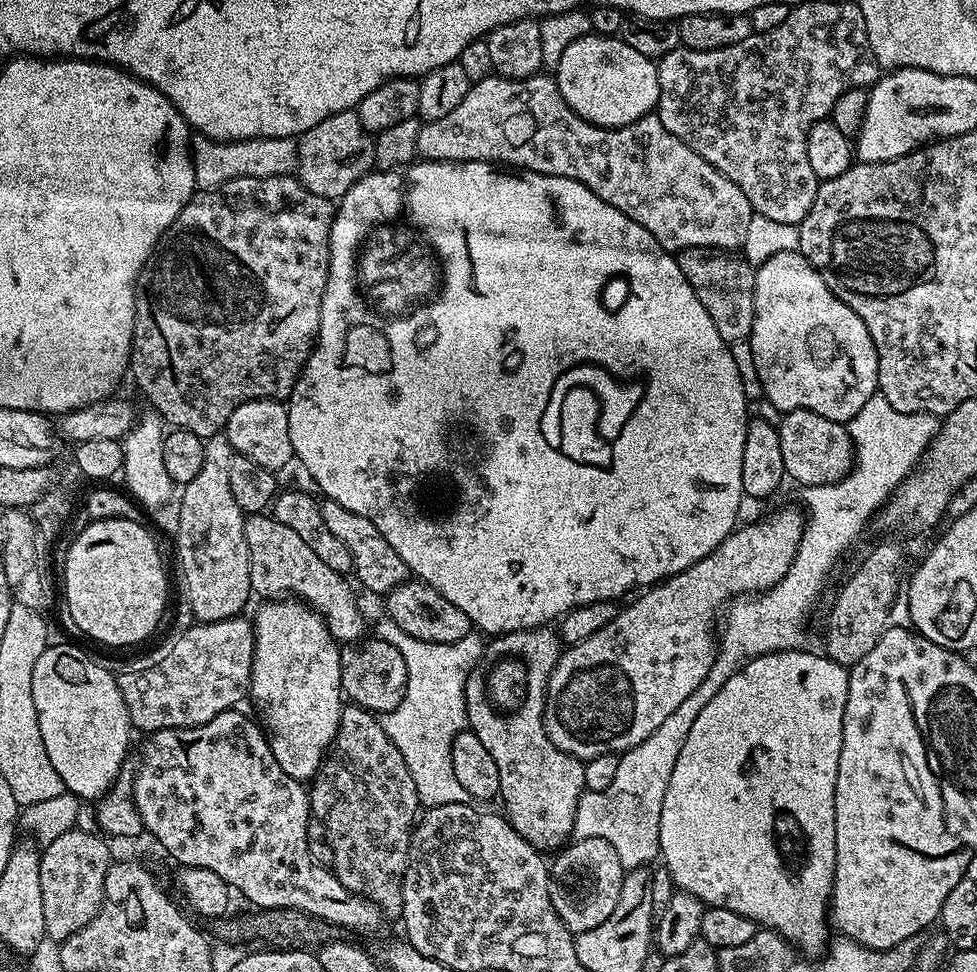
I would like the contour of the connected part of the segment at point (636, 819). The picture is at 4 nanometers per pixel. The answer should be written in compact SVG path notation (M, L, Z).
M879 394L871 396L866 402L866 406L862 406L862 410L858 410L858 414L853 420L847 421L846 427L850 438L852 439L852 447L854 449L854 467L859 470L860 474L854 474L849 472L848 477L845 480L840 480L836 484L827 484L826 486L814 486L813 488L804 488L802 494L804 494L803 507L806 509L806 523L804 525L804 537L800 543L800 549L796 555L796 561L790 566L790 570L782 578L782 582L775 585L775 587L768 589L767 592L753 595L751 598L740 598L735 601L727 609L726 617L728 621L723 621L722 631L718 636L718 651L716 653L716 661L712 664L710 674L704 681L698 686L698 690L694 694L690 694L690 698L686 698L686 702L682 702L682 706L678 706L678 710L674 710L674 714L670 714L670 718L666 718L666 722L662 722L662 726L658 726L658 730L654 730L654 734L650 734L650 738L646 738L638 746L634 746L630 751L623 753L620 756L620 762L618 764L618 775L614 778L614 782L610 786L606 786L606 790L601 792L585 791L584 795L580 797L578 802L578 810L576 811L576 817L574 818L574 826L572 827L576 840L585 840L586 838L602 838L606 842L610 842L610 846L614 846L614 850L618 850L618 858L623 862L625 869L628 870L640 870L648 864L652 859L657 859L660 856L660 823L662 822L662 800L666 798L666 786L670 786L670 774L674 774L674 764L678 762L678 754L682 754L682 746L686 743L686 736L690 734L690 728L694 726L694 720L698 718L698 714L708 702L710 698L714 698L714 694L718 694L718 690L722 687L729 678L736 673L736 671L742 667L745 661L753 660L756 656L765 656L771 652L787 652L789 650L800 650L805 647L804 635L808 632L808 615L812 612L812 607L816 604L816 599L824 592L824 583L828 580L828 575L836 568L836 563L844 556L844 551L859 538L860 535L864 536L866 529L862 527L862 520L868 520L864 516L854 516L854 510L852 510L852 490L854 486L866 486L866 484L878 484L880 482L880 498L882 498L883 504L887 504L888 499L896 493L896 489L903 484L904 479L907 476L911 476L916 471L921 460L924 459L925 452L928 451L930 442L936 436L936 430L938 427L937 417L931 416L923 412L922 414L906 414L902 410L894 410L894 406L890 406L890 402L886 402L886 398Z

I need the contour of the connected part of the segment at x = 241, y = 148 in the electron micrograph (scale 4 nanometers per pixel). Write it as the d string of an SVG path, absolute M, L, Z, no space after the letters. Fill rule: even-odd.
M192 136L192 161L197 189L211 190L220 188L226 182L243 176L270 178L271 176L290 176L296 171L297 141L291 136L286 138L258 138L257 140L232 140L223 144L211 140L209 136Z

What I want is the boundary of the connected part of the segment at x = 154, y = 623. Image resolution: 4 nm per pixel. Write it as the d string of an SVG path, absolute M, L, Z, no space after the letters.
M103 520L85 525L64 556L62 600L68 603L68 616L100 644L109 644L112 648L140 644L159 626L168 604L168 576L164 573L160 548L140 520Z

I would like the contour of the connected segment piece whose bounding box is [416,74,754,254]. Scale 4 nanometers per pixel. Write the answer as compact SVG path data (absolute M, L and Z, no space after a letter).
M493 74L487 76L485 80L475 81L472 89L466 94L466 98L462 98L462 103L455 110L450 110L450 114L446 114L446 118L438 118L437 120L429 120L421 123L420 133L417 136L416 156L421 161L441 160L442 162L450 162L451 164L454 162L486 162L493 166L507 166L512 170L523 170L528 174L561 176L562 178L577 180L578 182L582 182L582 186L586 186L594 194L598 194L598 198L602 198L602 202L606 202L610 206L622 210L622 214L626 214L631 220L638 222L646 230L650 230L653 238L667 252L673 254L679 254L685 248L715 248L717 250L743 249L744 243L746 242L746 230L749 228L750 218L754 214L750 202L746 198L746 194L742 194L742 190L738 190L738 186L734 186L734 182L730 182L730 178L726 178L717 168L710 166L710 162L706 162L706 158L702 158L697 152L690 150L690 146L686 146L686 142L674 138L674 134L670 134L670 130L666 130L666 126L662 126L659 115L646 115L638 122L627 124L621 128L600 128L596 124L586 122L578 114L574 114L574 110L570 110L570 106L562 98L555 79L551 75L544 75L548 74L537 74L525 80L508 80L504 76Z

